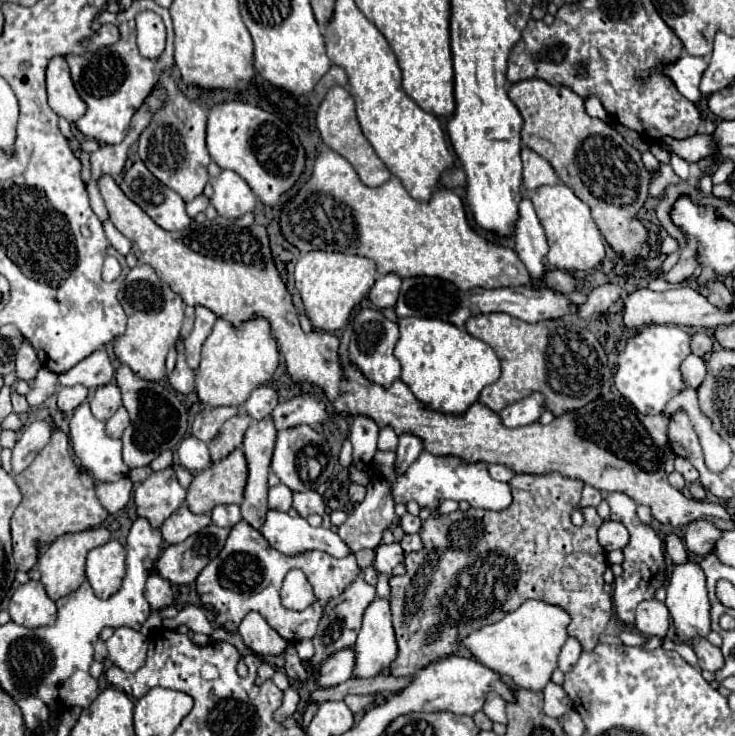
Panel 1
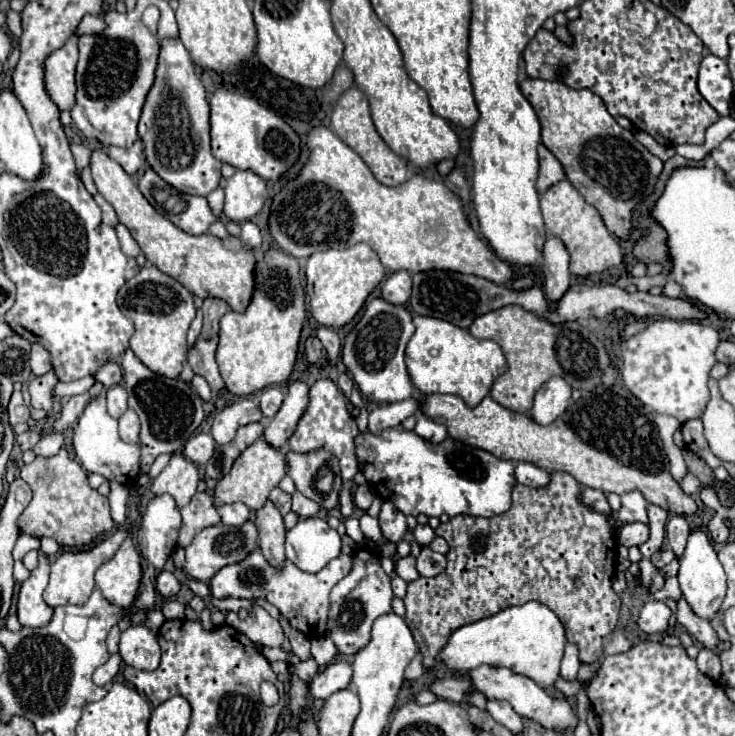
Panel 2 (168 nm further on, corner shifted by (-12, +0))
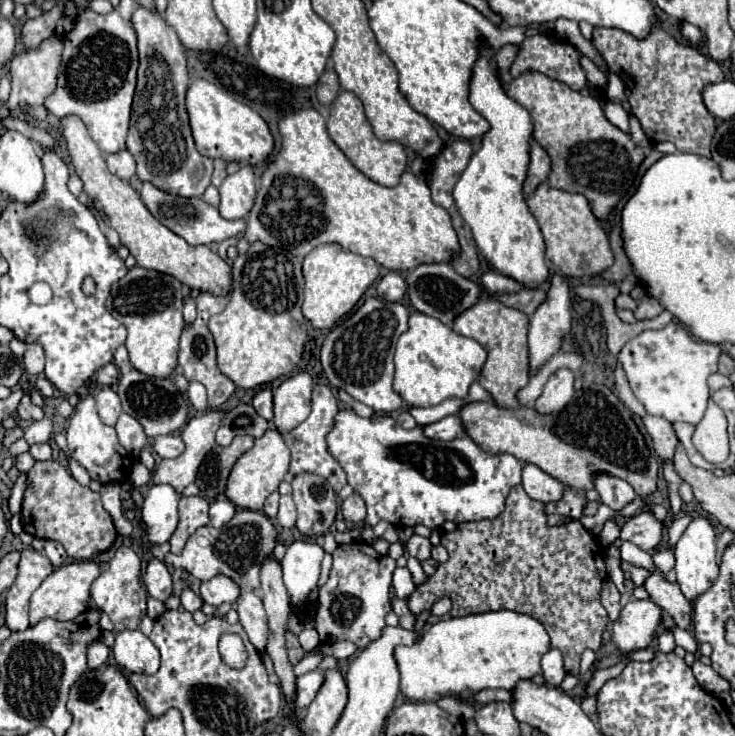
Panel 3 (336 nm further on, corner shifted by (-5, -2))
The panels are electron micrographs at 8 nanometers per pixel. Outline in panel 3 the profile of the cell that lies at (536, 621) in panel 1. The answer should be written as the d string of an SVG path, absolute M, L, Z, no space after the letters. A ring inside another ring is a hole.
M497 610L449 618L425 628L413 646L397 646L395 660L401 674L401 694L411 702L435 702L445 696L473 698L479 690L513 690L517 680L541 674L541 656L551 648L541 622L513 610Z

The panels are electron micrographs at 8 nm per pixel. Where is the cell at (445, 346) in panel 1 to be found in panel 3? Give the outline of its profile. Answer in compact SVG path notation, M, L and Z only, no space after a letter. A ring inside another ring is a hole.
M413 312L409 330L397 342L393 390L409 408L429 408L447 398L465 398L471 382L479 378L485 360L487 352L479 342L453 332L451 326L441 324L437 318Z

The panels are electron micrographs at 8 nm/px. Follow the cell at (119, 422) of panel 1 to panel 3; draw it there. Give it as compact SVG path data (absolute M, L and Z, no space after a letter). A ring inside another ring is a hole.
M121 414L117 420L117 436L121 446L131 454L131 456L139 456L139 450L149 442L145 436L143 426L129 414Z

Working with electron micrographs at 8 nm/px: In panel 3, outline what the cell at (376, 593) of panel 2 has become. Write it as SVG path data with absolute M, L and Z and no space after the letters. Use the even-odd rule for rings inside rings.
M363 540L339 544L333 552L333 568L329 580L319 590L321 606L315 614L317 632L323 644L351 640L359 650L377 640L385 628L385 616L391 612L391 576L397 564L389 556L381 556Z

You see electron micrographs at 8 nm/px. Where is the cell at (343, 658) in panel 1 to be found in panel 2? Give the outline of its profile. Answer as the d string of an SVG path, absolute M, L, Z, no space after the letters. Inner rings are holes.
M342 660L342 662L332 662L324 670L318 672L318 676L310 684L310 692L314 698L330 698L332 694L348 688L352 682L352 664Z

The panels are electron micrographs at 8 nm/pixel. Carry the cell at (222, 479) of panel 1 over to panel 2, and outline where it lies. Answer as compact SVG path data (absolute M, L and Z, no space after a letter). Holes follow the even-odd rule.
M258 438L252 446L248 446L234 462L232 470L218 480L216 490L214 490L214 502L216 508L222 504L232 504L232 502L242 502L250 510L258 510L264 506L268 494L272 488L278 486L282 476L286 474L286 464L284 464L284 454L272 446L266 444L264 438Z

